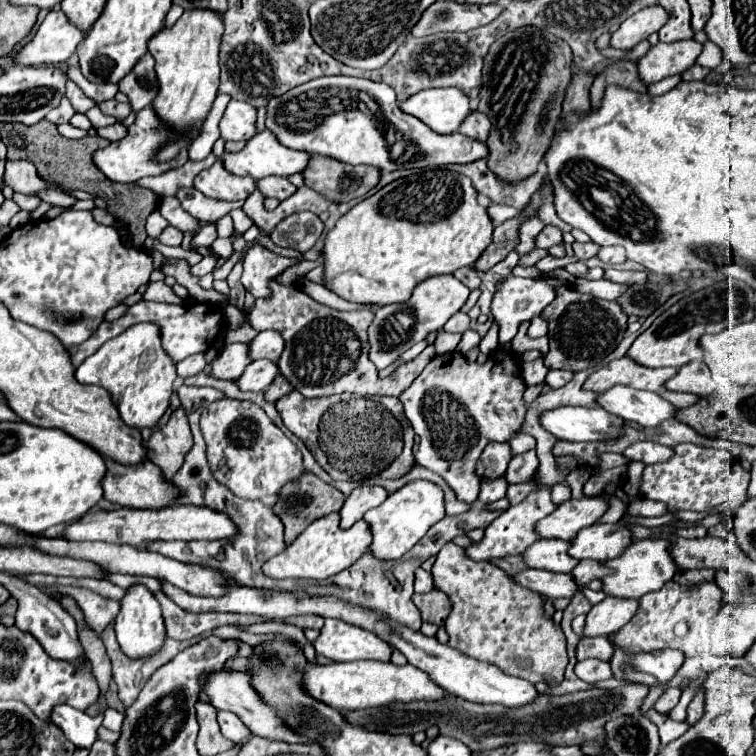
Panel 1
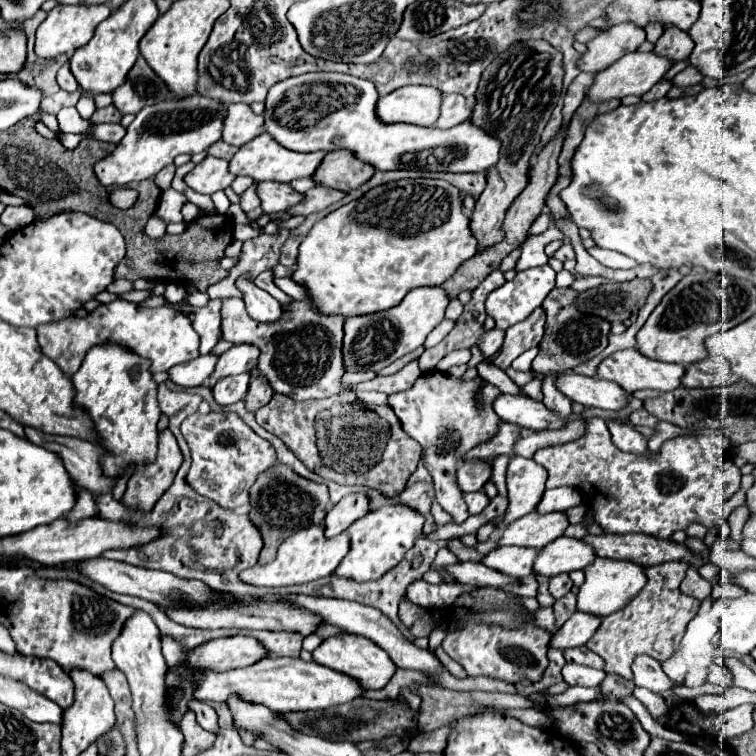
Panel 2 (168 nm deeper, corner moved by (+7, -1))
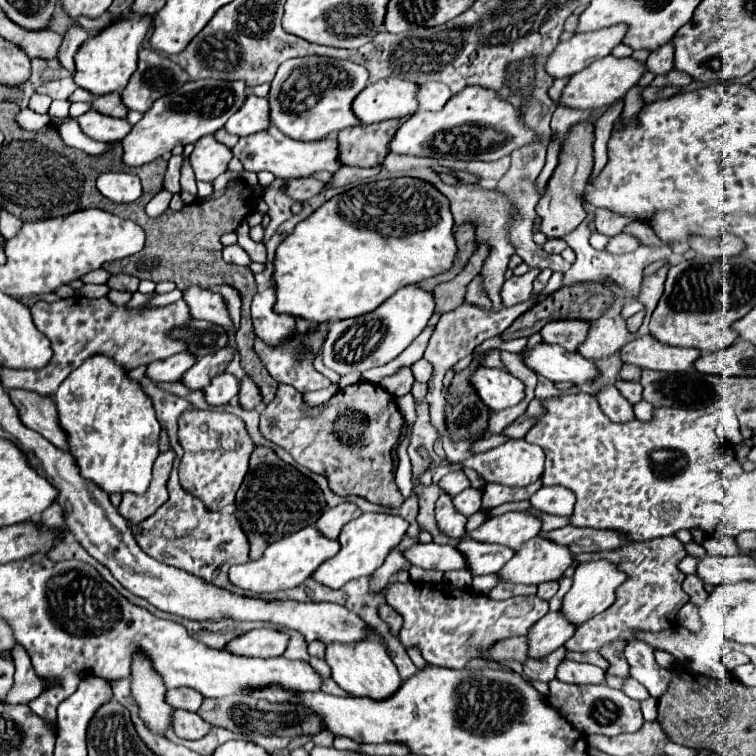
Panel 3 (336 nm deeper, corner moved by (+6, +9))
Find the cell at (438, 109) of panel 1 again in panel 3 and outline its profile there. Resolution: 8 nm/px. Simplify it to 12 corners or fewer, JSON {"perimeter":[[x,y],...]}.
{"perimeter":[[403,78],[369,84],[353,102],[363,124],[419,110],[419,84]]}

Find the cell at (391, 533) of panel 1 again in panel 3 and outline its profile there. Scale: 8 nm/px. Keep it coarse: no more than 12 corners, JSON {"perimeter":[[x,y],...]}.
{"perimeter":[[367,512],[347,522],[341,550],[313,572],[329,588],[371,576],[409,522]]}

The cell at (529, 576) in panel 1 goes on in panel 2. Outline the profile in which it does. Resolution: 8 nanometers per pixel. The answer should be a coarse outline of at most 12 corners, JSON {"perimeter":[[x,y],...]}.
{"perimeter":[[456,562],[444,568],[466,586],[504,588],[514,582],[480,562]]}

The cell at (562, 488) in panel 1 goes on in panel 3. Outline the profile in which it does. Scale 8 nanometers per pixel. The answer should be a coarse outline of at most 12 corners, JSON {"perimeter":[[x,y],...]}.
{"perimeter":[[543,486],[529,502],[539,512],[571,516],[575,496]]}

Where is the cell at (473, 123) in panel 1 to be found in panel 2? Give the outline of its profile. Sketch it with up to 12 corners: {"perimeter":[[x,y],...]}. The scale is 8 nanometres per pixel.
{"perimeter":[[444,94],[438,128],[452,128],[470,116],[464,96]]}

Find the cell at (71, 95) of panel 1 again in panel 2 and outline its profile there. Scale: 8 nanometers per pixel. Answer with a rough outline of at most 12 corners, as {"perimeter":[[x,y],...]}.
{"perimeter":[[68,62],[58,70],[58,84],[66,92],[76,92],[78,82]]}

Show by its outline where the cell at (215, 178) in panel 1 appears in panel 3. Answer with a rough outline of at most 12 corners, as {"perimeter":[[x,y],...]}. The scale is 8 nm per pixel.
{"perimeter":[[213,136],[189,156],[195,178],[213,182],[227,172],[231,150]]}

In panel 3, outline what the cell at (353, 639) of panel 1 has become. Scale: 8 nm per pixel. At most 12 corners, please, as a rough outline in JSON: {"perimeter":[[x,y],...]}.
{"perimeter":[[331,642],[331,678],[353,696],[389,698],[401,678],[381,642]]}

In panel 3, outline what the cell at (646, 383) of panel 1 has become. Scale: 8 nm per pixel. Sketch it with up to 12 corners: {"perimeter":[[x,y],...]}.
{"perimeter":[[653,336],[627,342],[621,362],[687,372],[699,350],[665,346]]}

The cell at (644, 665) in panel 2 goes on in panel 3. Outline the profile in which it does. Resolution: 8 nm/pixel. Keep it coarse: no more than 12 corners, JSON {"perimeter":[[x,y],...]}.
{"perimeter":[[641,640],[625,646],[630,676],[659,699],[673,674]]}

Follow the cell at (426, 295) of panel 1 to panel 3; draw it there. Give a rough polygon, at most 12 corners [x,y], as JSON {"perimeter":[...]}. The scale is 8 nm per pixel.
{"perimeter":[[417,284],[329,326],[323,364],[365,372],[427,326],[435,296]]}

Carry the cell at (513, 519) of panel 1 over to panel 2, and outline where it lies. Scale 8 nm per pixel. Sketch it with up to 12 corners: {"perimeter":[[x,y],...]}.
{"perimeter":[[512,456],[506,470],[510,522],[532,512],[546,490],[546,470]]}

